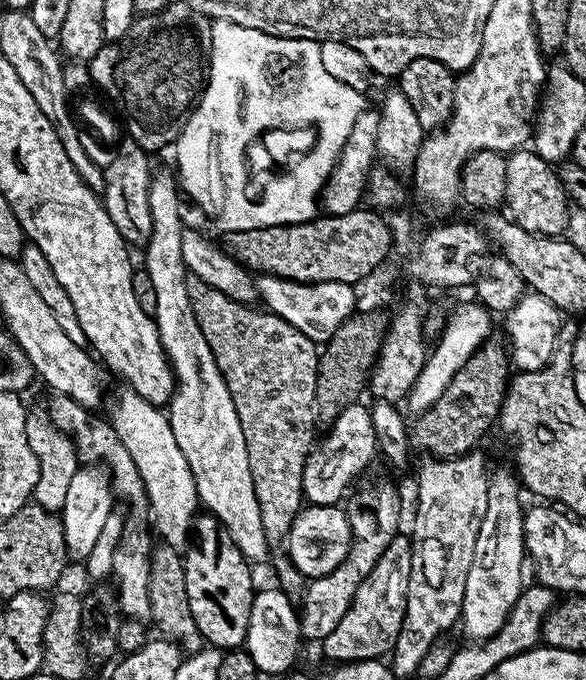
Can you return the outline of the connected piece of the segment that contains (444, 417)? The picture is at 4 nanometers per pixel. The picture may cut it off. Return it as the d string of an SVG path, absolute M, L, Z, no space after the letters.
M492 336L484 341L466 364L456 372L454 378L450 380L450 384L446 386L444 394L438 398L432 408L413 419L414 424L412 422L409 427L408 440L415 453L424 452L430 454L429 456L433 459L452 459L464 456L465 453L473 451L479 445L477 443L491 426L493 428L499 417L512 378L512 362L506 351L505 343L502 338L501 340Z

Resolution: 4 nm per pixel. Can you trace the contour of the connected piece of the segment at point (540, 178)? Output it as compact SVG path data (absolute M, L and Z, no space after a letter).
M517 150L507 157L506 212L511 221L535 235L560 238L568 228L570 201L557 169L533 150Z

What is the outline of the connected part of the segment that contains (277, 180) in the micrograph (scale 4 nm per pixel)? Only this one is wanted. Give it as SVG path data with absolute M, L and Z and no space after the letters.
M216 22L212 24L212 35L210 37L210 59L206 64L206 83L203 93L198 103L193 107L186 126L180 132L180 139L174 145L176 151L176 164L180 167L178 171L178 184L185 193L192 195L192 200L205 212L206 215L212 216L214 223L220 227L221 233L237 232L238 230L254 230L255 228L265 228L266 226L278 226L279 224L306 224L309 220L315 220L318 215L318 201L321 199L325 185L328 183L329 177L335 172L336 166L340 160L340 155L343 153L343 148L346 146L347 139L350 138L350 132L354 128L354 122L358 121L358 116L366 109L366 98L364 92L354 90L350 86L346 86L342 82L338 82L338 78L330 78L330 74L326 71L326 66L322 66L322 58L320 57L320 49L317 41L314 40L292 40L286 37L271 36L257 28L250 28L247 24L234 24L231 22Z

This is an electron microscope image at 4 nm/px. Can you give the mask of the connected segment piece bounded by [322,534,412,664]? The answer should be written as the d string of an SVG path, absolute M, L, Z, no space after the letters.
M398 534L390 546L386 546L382 558L374 562L374 570L366 574L366 582L358 586L358 594L354 594L354 602L350 602L350 610L346 610L342 622L338 622L338 626L334 626L332 633L322 641L325 654L336 660L332 662L350 664L361 660L380 660L391 653L398 642L402 618L406 614L406 590L411 569L411 539L407 535Z

